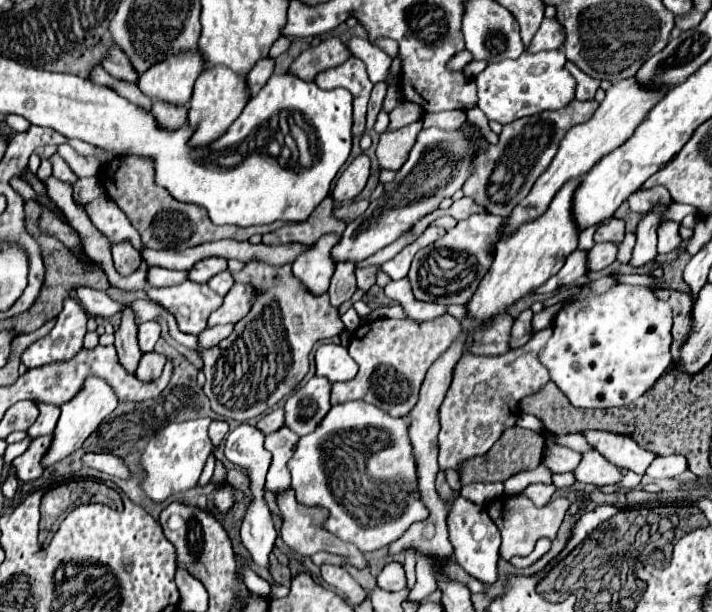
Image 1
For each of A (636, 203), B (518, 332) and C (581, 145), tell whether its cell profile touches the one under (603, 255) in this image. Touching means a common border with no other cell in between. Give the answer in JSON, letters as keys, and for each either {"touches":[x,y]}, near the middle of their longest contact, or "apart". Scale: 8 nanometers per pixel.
{"A":"apart","B":"apart","C":"apart"}

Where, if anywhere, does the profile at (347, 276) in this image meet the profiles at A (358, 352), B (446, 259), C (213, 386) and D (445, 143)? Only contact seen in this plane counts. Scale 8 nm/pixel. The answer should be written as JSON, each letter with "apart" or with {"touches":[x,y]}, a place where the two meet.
{"A":"apart","B":"apart","C":{"touches":[330,302]},"D":{"touches":[345,261]}}

